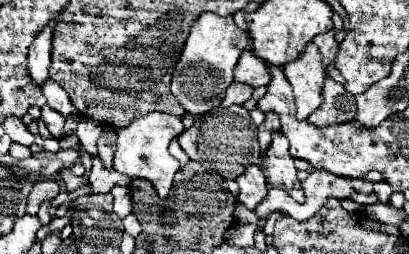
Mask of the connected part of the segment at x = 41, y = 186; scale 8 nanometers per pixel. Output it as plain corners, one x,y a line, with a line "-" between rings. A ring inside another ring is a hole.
37,179
33,183
33,189
31,189
29,197
27,197
27,213
29,215
37,215
39,205
45,199
55,199
57,193
59,193
57,181
53,181
53,179

